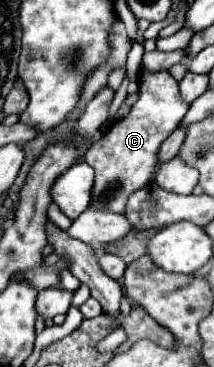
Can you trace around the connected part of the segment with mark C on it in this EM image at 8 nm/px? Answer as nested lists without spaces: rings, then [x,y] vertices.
[[[140,65],[140,81],[138,81],[138,101],[132,105],[130,113],[112,123],[106,135],[92,143],[84,161],[94,167],[94,209],[110,209],[114,213],[124,213],[126,199],[134,189],[142,189],[154,181],[156,165],[158,165],[158,149],[162,141],[174,131],[188,111],[188,103],[180,97],[180,89],[176,79],[168,71],[144,71]]]

